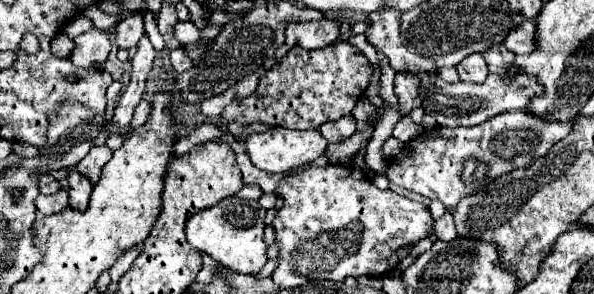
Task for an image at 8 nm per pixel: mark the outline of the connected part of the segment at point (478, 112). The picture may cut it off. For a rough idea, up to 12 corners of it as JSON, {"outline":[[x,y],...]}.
{"outline":[[536,78],[482,84],[418,82],[422,108],[446,128],[522,110],[542,94]]}

